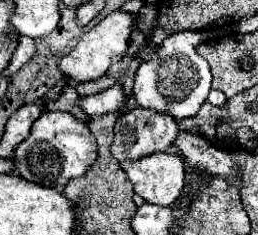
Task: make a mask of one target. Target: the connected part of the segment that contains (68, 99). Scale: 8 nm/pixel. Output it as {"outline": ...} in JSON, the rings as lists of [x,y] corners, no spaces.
{"outline":[[[65,84],[63,90],[61,90],[61,94],[55,100],[47,100],[45,102],[45,110],[47,112],[69,112],[75,118],[87,122],[87,114],[83,114],[83,110],[79,110],[77,100],[79,100],[79,94],[75,92],[75,86]]]}

